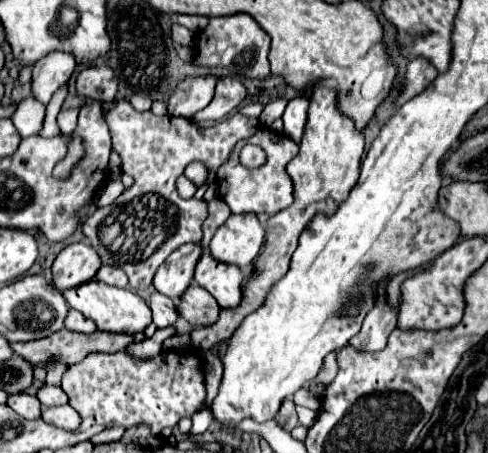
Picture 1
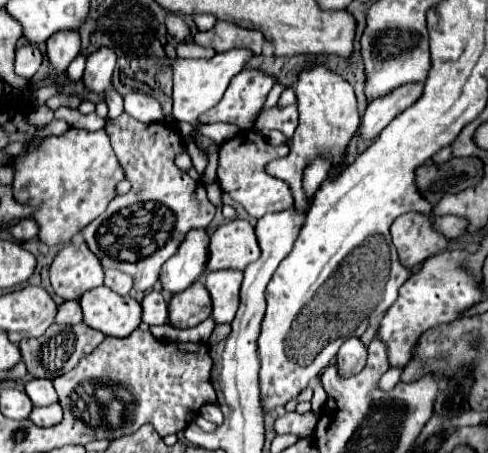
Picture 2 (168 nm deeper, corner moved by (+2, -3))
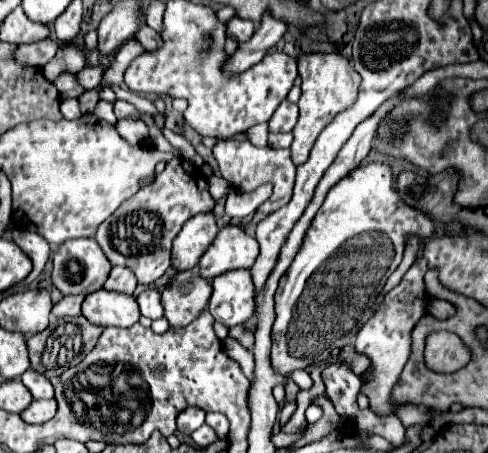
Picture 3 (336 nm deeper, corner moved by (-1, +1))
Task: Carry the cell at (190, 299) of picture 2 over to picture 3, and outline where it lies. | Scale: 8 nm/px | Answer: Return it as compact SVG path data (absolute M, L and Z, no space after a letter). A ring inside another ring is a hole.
M195 268L177 272L161 294L165 318L169 326L187 326L207 306L211 284L199 276Z

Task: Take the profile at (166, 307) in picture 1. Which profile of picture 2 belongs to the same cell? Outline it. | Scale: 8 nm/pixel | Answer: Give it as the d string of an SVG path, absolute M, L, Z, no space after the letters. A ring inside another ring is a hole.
M148 292L142 300L142 320L150 326L160 326L160 324L166 324L168 322L168 300L162 292Z

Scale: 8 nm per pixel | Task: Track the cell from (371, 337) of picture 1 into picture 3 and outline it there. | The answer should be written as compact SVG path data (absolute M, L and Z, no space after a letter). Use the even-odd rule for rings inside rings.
M335 364L323 370L323 382L327 386L327 396L331 398L339 416L359 416L357 394L361 388L361 378L355 376L345 364Z

